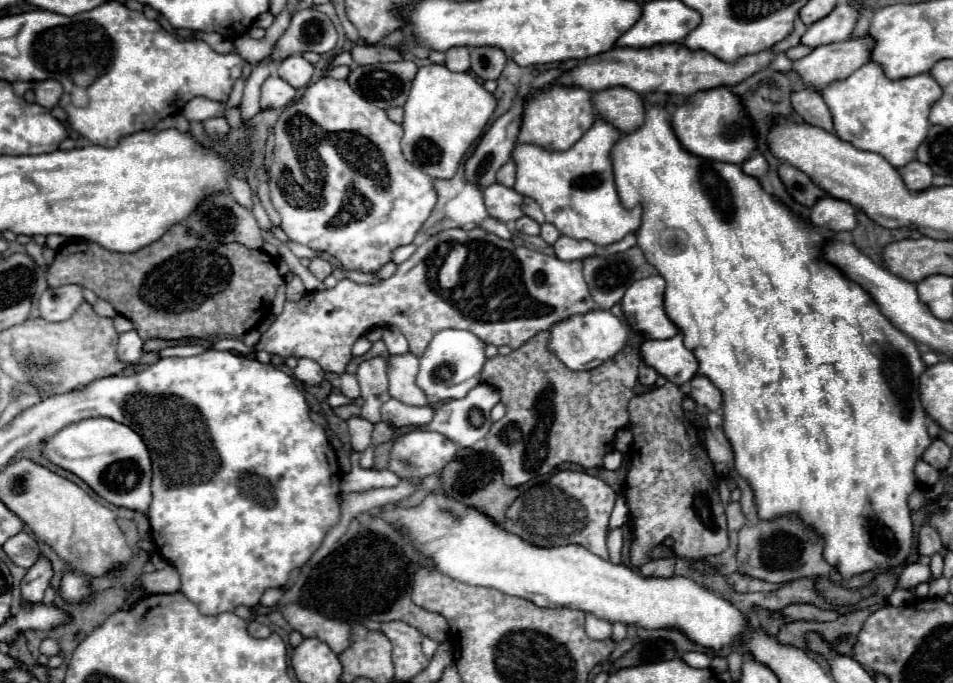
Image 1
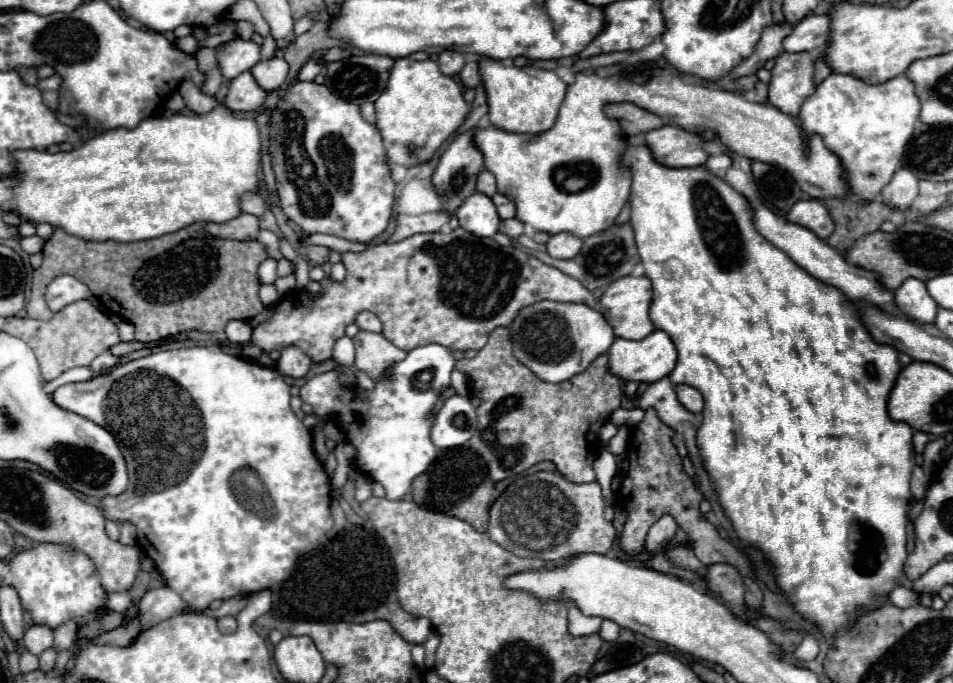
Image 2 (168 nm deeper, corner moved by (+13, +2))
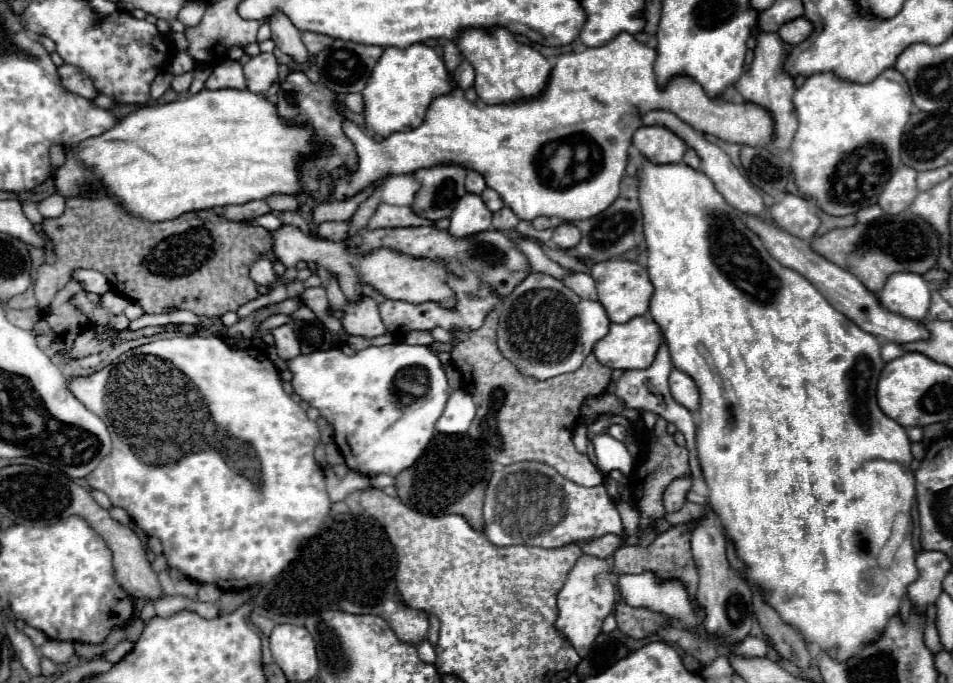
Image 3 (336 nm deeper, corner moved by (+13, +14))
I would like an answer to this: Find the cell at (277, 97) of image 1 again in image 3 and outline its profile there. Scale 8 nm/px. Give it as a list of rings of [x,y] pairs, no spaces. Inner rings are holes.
[[[225,60],[219,66],[215,66],[211,76],[205,82],[205,88],[209,88],[209,90],[217,90],[217,88],[243,90],[245,88],[245,76],[243,76],[241,64],[235,60]]]

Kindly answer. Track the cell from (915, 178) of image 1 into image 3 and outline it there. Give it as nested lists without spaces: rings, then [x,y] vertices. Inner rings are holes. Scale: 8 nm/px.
[[[909,166],[897,168],[897,172],[891,176],[889,184],[885,186],[883,194],[879,196],[879,206],[885,214],[901,214],[909,208],[909,204],[917,196],[917,184],[915,184],[917,172]]]

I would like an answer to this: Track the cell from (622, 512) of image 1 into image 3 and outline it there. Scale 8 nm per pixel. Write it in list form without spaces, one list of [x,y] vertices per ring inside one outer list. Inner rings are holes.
[[[595,434],[595,436],[589,436],[589,440],[591,440],[595,456],[597,456],[597,466],[603,474],[607,474],[611,470],[621,470],[625,476],[631,474],[633,464],[637,464],[637,462],[629,454],[625,442],[619,442],[609,434]]]

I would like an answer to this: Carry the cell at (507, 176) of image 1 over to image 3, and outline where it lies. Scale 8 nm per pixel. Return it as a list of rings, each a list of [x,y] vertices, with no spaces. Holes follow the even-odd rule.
[[[469,170],[467,178],[465,178],[465,190],[471,194],[481,194],[485,188],[487,188],[487,184],[485,184],[483,176],[475,170]]]

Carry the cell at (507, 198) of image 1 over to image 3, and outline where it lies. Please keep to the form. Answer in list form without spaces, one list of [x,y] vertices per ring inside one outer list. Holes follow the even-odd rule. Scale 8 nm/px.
[[[465,194],[451,214],[451,224],[447,232],[453,238],[465,238],[489,228],[491,228],[491,212],[487,210],[485,202],[477,194]]]

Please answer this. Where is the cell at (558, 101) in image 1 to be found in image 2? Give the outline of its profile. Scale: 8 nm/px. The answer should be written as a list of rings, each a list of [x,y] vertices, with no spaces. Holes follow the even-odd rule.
[[[481,58],[479,64],[481,78],[487,90],[489,122],[493,126],[517,134],[539,134],[553,128],[567,90],[567,84],[553,70],[539,70],[533,66],[503,66],[501,62],[489,58]]]

